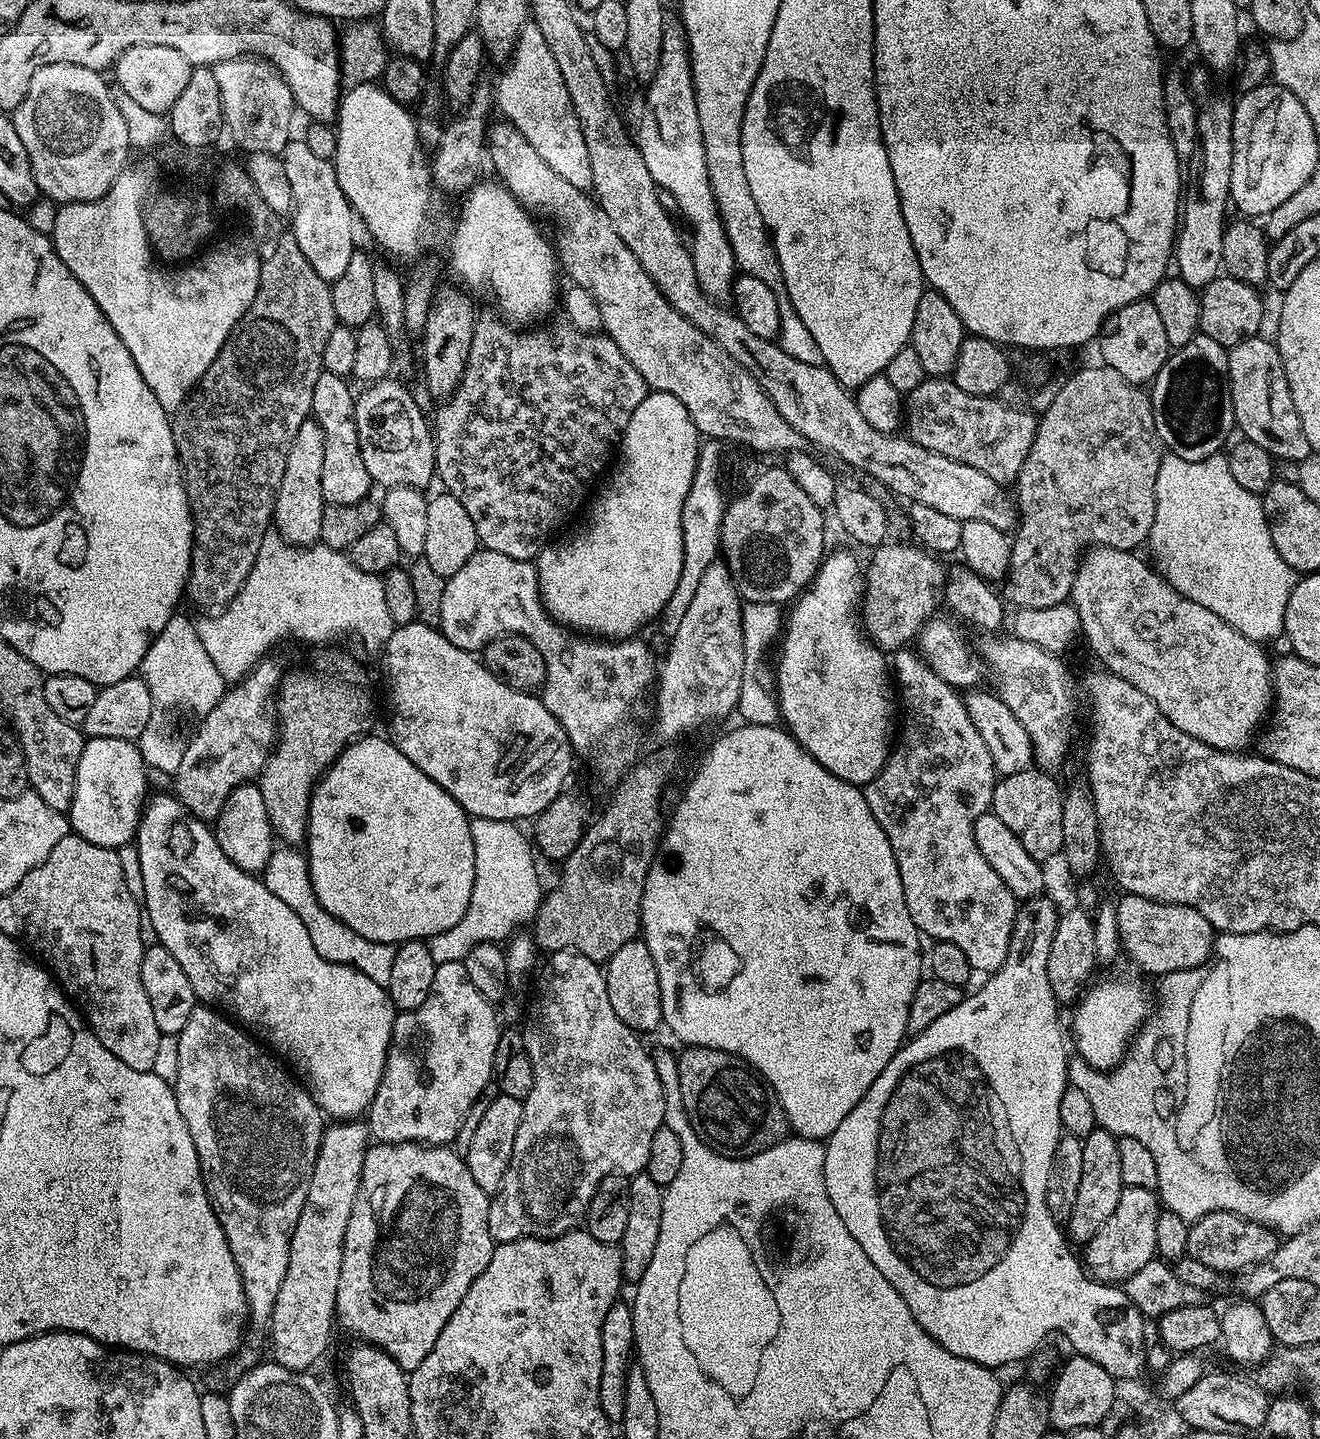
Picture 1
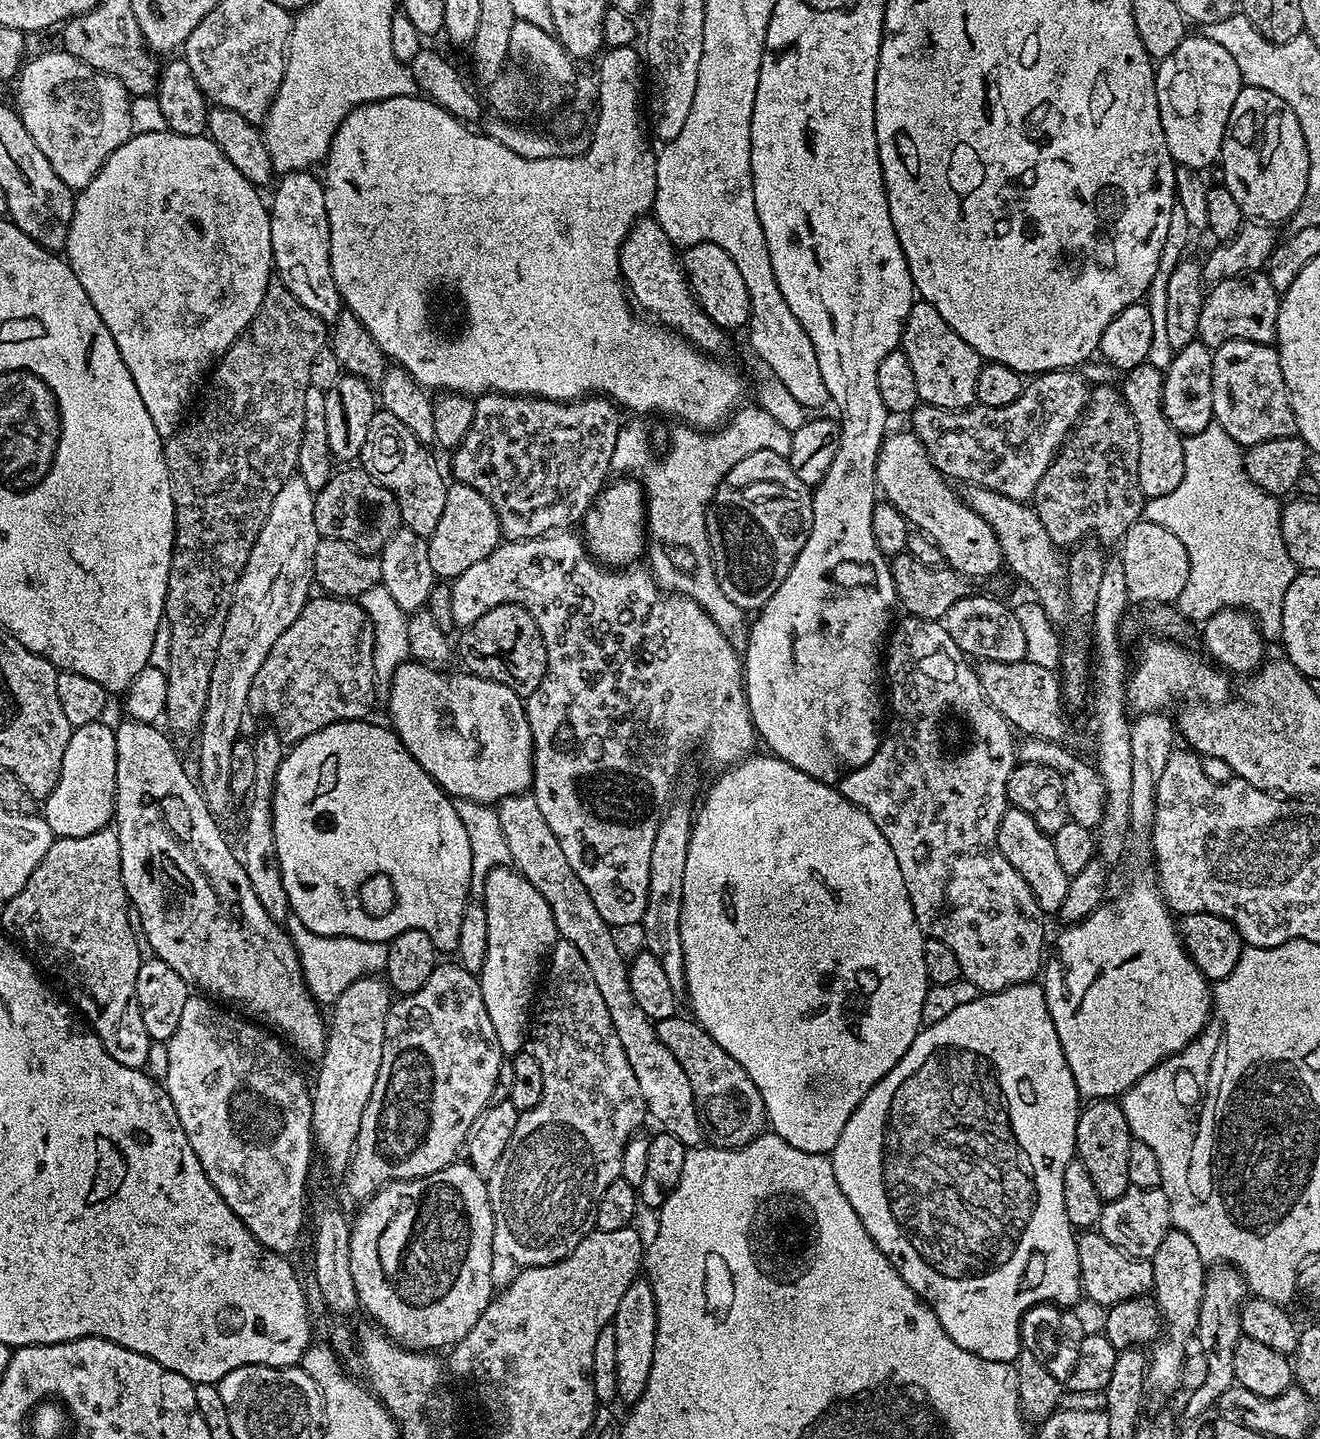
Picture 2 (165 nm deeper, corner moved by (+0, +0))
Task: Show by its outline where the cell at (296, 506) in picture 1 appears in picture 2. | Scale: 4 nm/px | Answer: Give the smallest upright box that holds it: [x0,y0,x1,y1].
[196,474,322,822]

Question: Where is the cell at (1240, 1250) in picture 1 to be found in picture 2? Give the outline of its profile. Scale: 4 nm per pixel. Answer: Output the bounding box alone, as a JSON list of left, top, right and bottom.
[1184,1264,1249,1420]

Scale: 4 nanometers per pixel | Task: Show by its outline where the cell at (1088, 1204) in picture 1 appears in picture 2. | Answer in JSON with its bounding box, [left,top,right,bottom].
[1076,1098,1132,1202]

